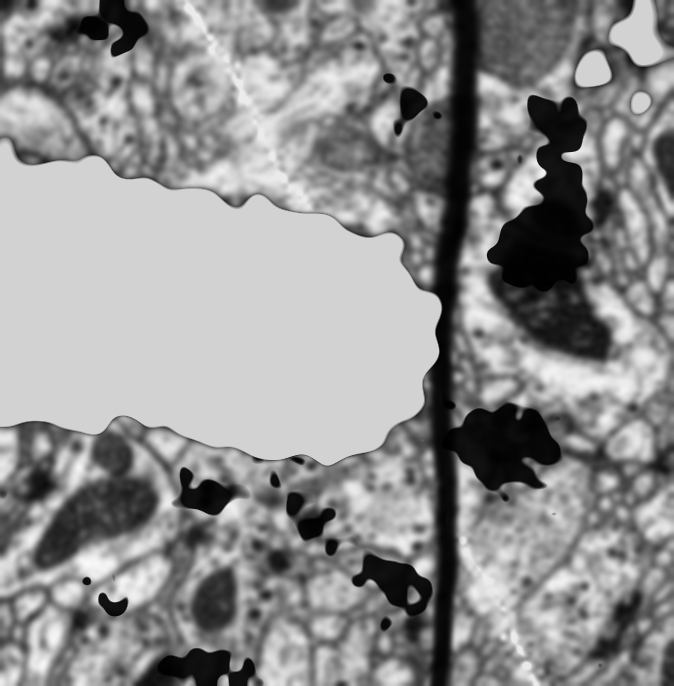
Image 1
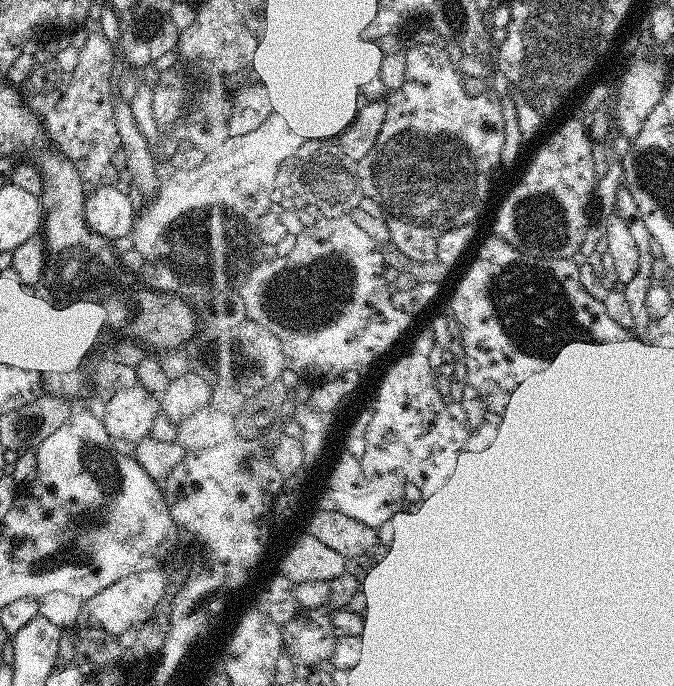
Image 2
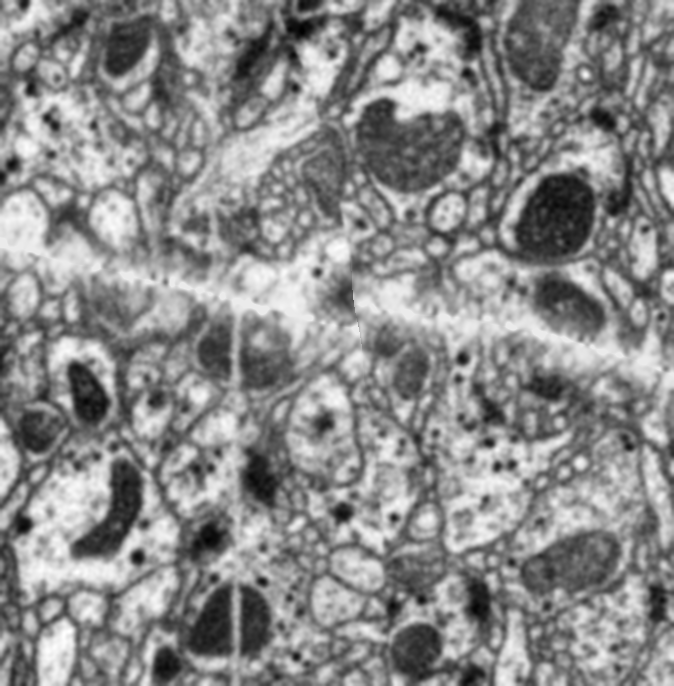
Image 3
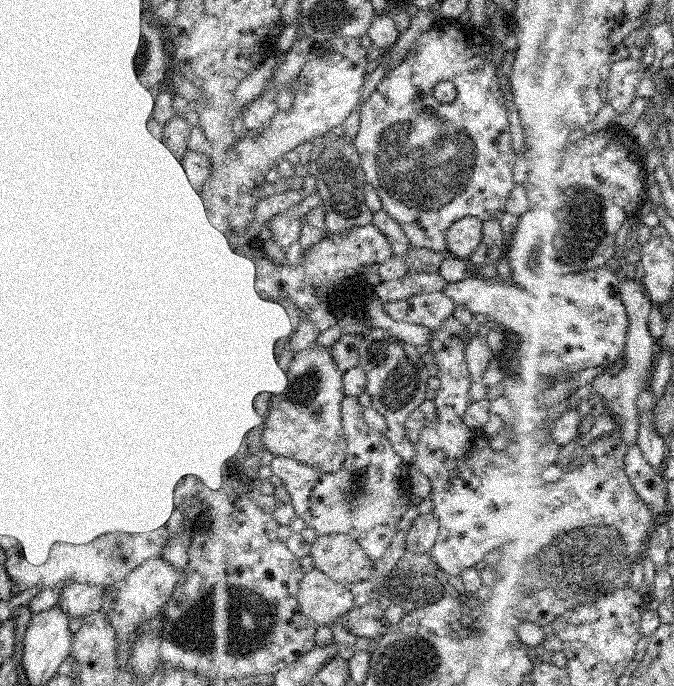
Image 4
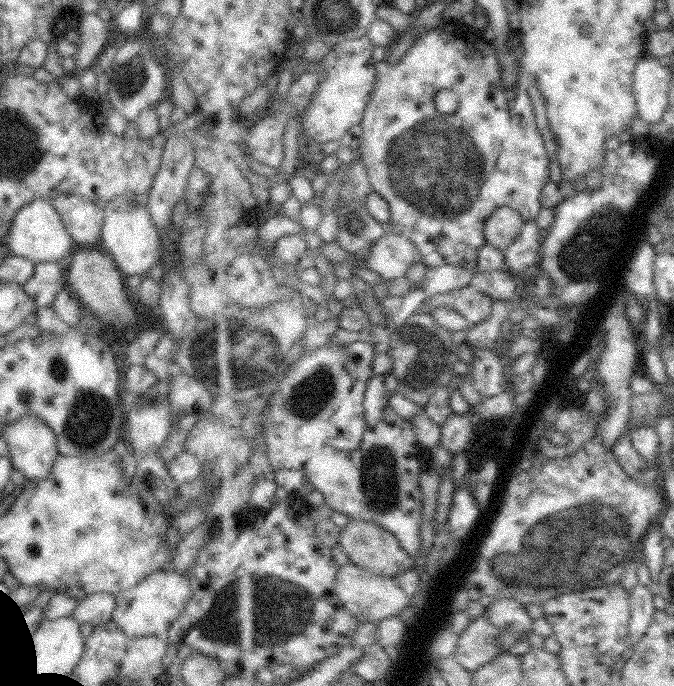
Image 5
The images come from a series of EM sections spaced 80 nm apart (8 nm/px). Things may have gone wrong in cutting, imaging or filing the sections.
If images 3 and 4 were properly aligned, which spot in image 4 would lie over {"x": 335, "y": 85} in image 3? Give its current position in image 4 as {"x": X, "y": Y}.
{"x": 348, "y": 108}

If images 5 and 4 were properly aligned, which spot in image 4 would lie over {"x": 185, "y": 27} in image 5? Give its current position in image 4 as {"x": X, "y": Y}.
{"x": 183, "y": 17}

